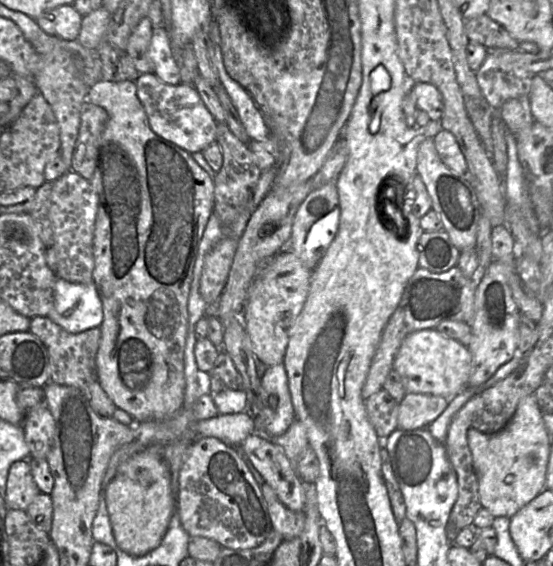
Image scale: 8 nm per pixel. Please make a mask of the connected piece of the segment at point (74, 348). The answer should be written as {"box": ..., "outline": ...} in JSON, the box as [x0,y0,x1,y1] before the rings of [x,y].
{"box":[29,316,117,417],"outline":[[[35,316],[31,319],[29,331],[43,342],[48,351],[50,381],[80,389],[98,415],[111,417],[117,407],[97,380],[96,356],[101,338],[100,327],[90,328],[80,333],[69,333],[47,316]]]}

